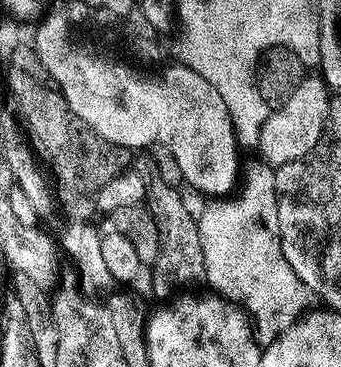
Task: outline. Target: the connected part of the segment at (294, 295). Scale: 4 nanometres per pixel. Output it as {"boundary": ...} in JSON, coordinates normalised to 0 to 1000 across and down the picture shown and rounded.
{"boundary":[[[748,436],[704,485],[698,540],[628,545],[578,586],[601,755],[642,812],[710,837],[739,869],[760,935],[789,937],[912,842],[915,804],[833,708],[821,665],[821,599],[809,589],[806,455]]]}

